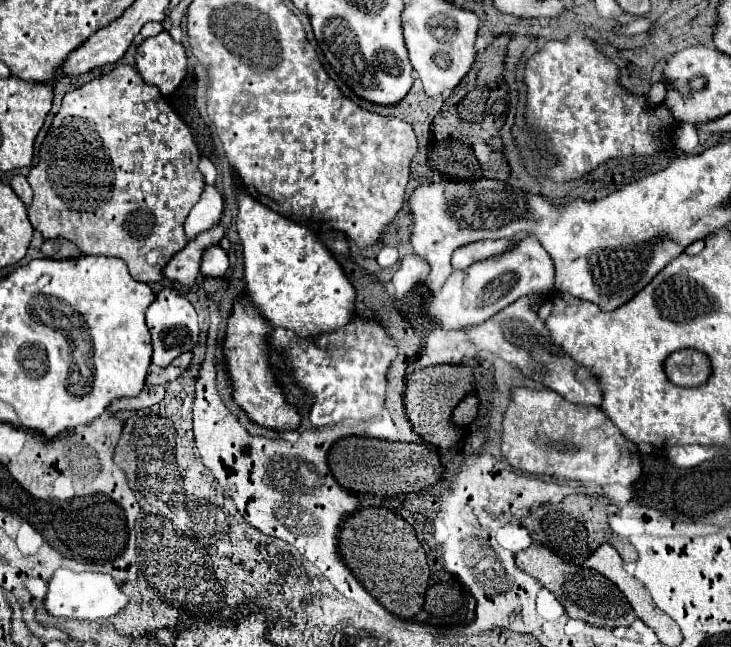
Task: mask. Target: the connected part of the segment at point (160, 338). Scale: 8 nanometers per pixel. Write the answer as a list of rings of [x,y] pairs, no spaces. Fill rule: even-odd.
[[[164,288],[160,294],[156,294],[156,300],[150,304],[146,312],[146,324],[152,334],[152,344],[154,344],[152,362],[158,366],[168,366],[176,356],[190,352],[198,344],[198,334],[200,334],[198,314],[194,306],[172,288]]]

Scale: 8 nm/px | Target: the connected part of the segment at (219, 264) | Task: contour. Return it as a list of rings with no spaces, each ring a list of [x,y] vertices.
[[[220,246],[208,248],[208,252],[204,252],[204,260],[202,260],[202,266],[200,266],[202,276],[206,276],[206,278],[224,278],[228,268],[230,268],[228,254]]]

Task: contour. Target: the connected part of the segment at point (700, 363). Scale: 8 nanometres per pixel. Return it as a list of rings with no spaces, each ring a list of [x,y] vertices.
[[[680,350],[668,356],[664,364],[666,376],[676,382],[676,386],[698,388],[710,378],[710,358],[700,350]]]

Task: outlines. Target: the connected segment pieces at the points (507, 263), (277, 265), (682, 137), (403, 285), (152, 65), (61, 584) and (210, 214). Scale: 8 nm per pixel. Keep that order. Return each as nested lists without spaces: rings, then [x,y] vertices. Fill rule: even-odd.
[[[524,238],[516,242],[510,250],[480,260],[466,270],[452,272],[446,284],[438,294],[434,294],[428,304],[428,316],[436,320],[436,324],[444,330],[462,330],[472,324],[482,324],[508,304],[516,302],[522,296],[550,294],[554,290],[556,266],[550,254],[540,246],[536,238]]]
[[[236,186],[236,204],[236,226],[244,246],[246,288],[252,306],[274,326],[284,326],[304,338],[344,326],[354,312],[356,294],[332,254],[306,226],[272,212],[240,186]]]
[[[681,124],[680,128],[674,132],[674,144],[684,152],[692,152],[693,147],[697,147],[698,143],[697,131],[692,124]]]
[[[416,254],[412,256],[404,256],[400,262],[400,268],[396,270],[396,274],[390,280],[394,298],[404,298],[408,292],[412,292],[412,288],[416,286],[416,282],[424,282],[428,276],[428,262]]]
[[[162,30],[146,38],[136,50],[136,68],[146,84],[156,86],[164,96],[172,94],[186,76],[186,52],[180,42]]]
[[[66,568],[56,570],[50,580],[48,596],[46,596],[46,610],[54,616],[76,618],[76,620],[98,620],[110,618],[120,612],[128,604],[128,596],[122,592],[120,584],[102,572],[72,572]]]
[[[204,186],[200,200],[194,204],[194,208],[190,210],[190,214],[184,222],[186,236],[192,240],[200,232],[210,230],[212,226],[218,226],[222,220],[222,212],[224,212],[222,194],[214,186]]]

